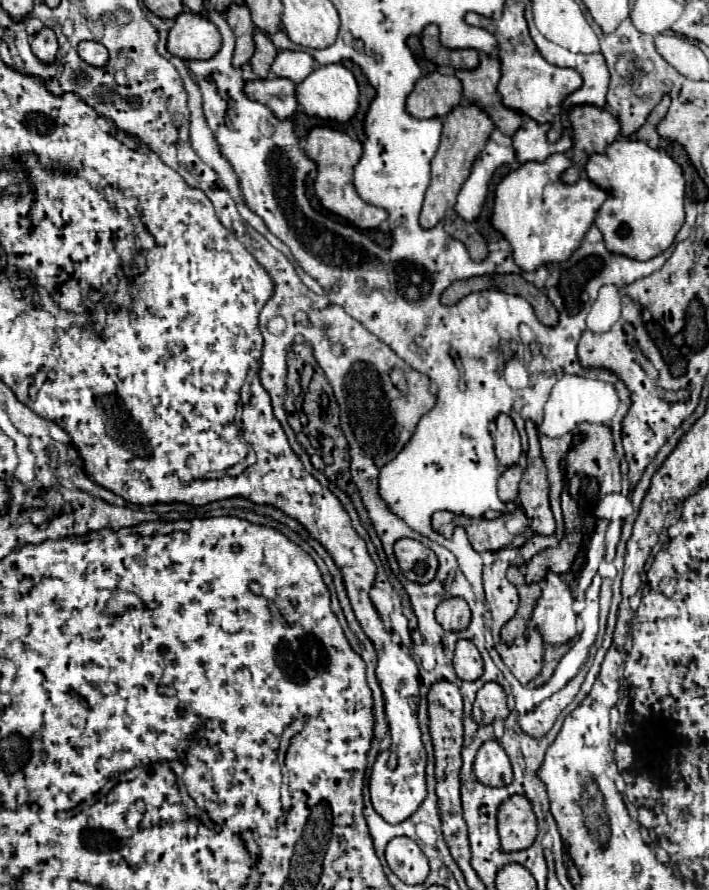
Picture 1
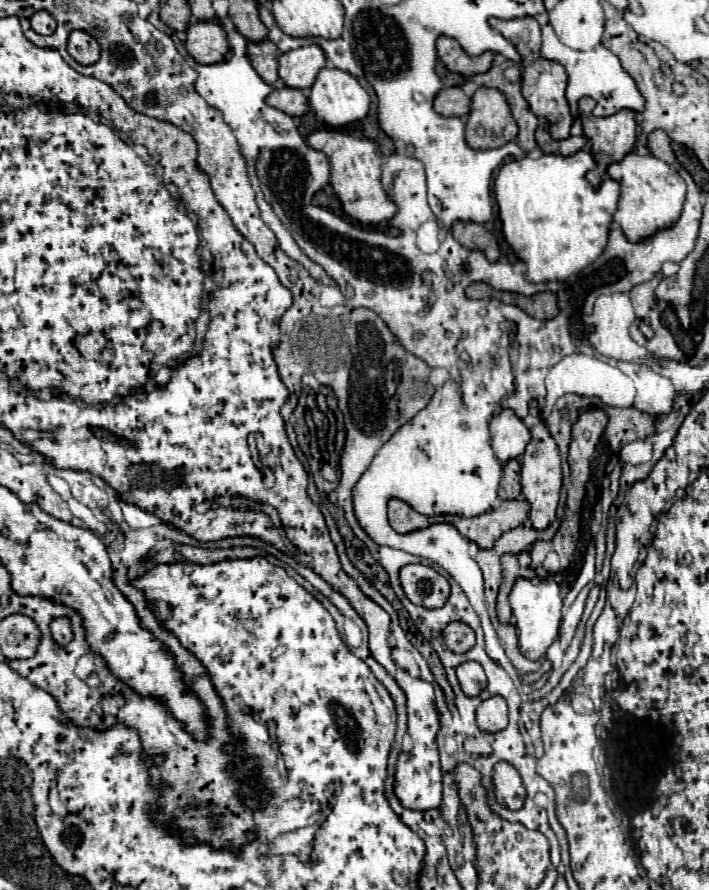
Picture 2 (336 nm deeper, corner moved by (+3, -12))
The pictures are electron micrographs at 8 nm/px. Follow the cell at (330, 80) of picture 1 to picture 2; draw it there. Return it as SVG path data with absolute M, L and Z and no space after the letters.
M322 68L318 72L316 82L310 88L308 102L310 102L310 108L316 112L316 118L334 128L362 120L370 108L368 92L360 86L360 82L352 74L338 70L338 68Z

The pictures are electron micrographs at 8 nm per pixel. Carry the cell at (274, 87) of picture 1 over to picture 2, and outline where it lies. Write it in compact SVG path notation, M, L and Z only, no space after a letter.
M282 88L282 90L274 90L268 98L266 104L272 108L278 108L282 112L286 112L288 116L304 116L304 112L308 110L308 100L306 96L296 90L296 88Z

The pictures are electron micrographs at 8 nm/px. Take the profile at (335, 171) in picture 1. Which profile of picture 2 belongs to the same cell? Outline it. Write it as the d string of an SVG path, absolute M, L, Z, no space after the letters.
M318 130L308 138L308 146L320 150L330 160L330 186L342 202L342 210L360 224L380 224L396 214L396 204L388 200L380 184L380 156L376 144L366 138L352 138L350 134L334 130Z

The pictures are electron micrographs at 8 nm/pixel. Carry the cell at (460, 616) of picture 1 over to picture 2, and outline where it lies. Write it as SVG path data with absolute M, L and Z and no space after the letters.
M454 620L450 622L444 630L442 630L442 638L446 642L446 646L452 650L452 652L468 652L472 646L474 646L474 632L472 628L468 628L468 624L460 622L460 620Z

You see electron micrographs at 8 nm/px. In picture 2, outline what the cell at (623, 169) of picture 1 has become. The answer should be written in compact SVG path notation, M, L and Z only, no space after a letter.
M628 152L620 162L608 166L608 176L620 184L620 200L618 210L614 212L614 222L622 228L626 240L644 242L658 230L670 228L678 222L686 200L686 182L662 160L652 154L640 156L636 152Z

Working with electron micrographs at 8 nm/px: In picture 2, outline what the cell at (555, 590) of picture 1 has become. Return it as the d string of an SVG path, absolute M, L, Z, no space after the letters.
M552 576L530 582L530 580L516 580L512 592L510 592L510 606L516 620L520 650L528 660L542 660L546 656L546 650L550 644L558 638L558 626L562 620L562 598L560 588Z

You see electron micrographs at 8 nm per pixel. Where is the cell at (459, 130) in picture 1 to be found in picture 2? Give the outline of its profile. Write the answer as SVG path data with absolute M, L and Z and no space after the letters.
M478 88L466 120L466 142L474 150L500 148L514 140L518 126L512 120L504 94L496 88Z

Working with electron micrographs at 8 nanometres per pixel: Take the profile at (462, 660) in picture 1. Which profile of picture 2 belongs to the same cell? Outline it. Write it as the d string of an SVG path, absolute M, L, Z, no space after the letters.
M470 660L462 662L456 668L456 676L458 676L462 692L466 696L478 696L486 688L486 684L488 684L484 668L478 662L470 662Z

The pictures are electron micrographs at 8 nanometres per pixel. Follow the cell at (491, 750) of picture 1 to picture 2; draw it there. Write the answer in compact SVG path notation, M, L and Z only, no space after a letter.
M498 762L494 766L492 782L494 782L496 800L502 806L506 806L510 810L522 808L524 798L526 798L526 790L524 790L524 784L522 784L522 778L520 778L518 770L512 764Z

